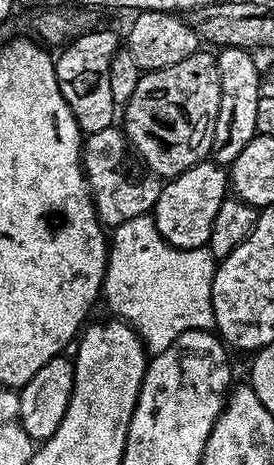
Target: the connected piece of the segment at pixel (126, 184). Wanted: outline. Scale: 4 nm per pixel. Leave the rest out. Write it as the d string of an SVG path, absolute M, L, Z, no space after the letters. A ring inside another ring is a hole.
M114 126L107 130L95 130L84 137L83 147L81 150L81 166L85 169L85 178L89 181L89 193L93 199L93 205L97 211L97 219L101 221L106 229L112 230L117 228L123 222L130 218L139 218L140 216L150 215L159 202L162 181L152 174L144 174L138 180L132 180L125 173L125 148L127 152L127 141L124 131L120 127Z

